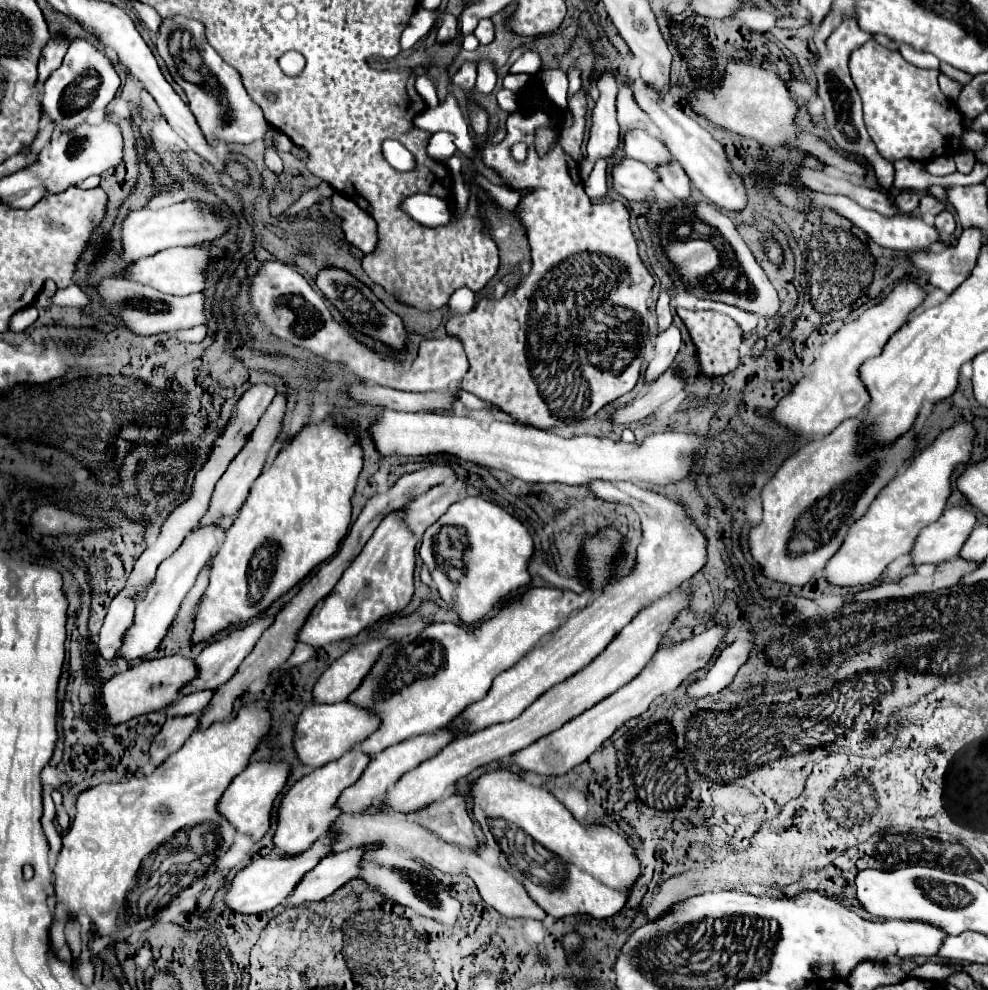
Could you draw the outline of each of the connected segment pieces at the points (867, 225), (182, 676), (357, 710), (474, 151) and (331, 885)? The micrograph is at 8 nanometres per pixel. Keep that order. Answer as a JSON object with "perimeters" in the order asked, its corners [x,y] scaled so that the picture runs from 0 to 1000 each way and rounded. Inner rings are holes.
{"perimeters":[[[[816,191],[814,193],[816,199],[820,199],[824,203],[826,209],[834,209],[834,211],[842,211],[850,217],[854,217],[858,223],[862,223],[866,229],[870,229],[872,233],[879,235],[879,239],[883,239],[891,249],[899,249],[899,252],[911,252],[911,254],[923,254],[923,252],[935,252],[935,249],[943,249],[947,245],[951,245],[951,237],[949,233],[935,225],[933,221],[929,219],[917,219],[917,217],[907,217],[907,219],[895,219],[887,213],[881,213],[881,211],[874,211],[870,209],[866,203],[854,199],[854,197],[836,197],[836,195],[828,195],[828,193],[820,193]]],[[[184,662],[146,668],[128,676],[126,680],[117,680],[113,686],[107,688],[101,702],[101,710],[107,716],[107,728],[121,730],[138,722],[154,720],[170,714],[172,710],[184,704],[184,694],[188,694],[194,686],[198,686],[198,680],[200,680],[200,674],[196,666],[190,666]]],[[[354,708],[344,710],[318,710],[310,714],[300,730],[300,742],[298,742],[298,757],[304,765],[304,769],[312,775],[326,775],[334,769],[344,767],[350,759],[366,751],[374,740],[379,740],[385,734],[385,724],[377,716],[368,716]]],[[[455,94],[451,98],[449,104],[445,104],[443,108],[439,110],[431,110],[429,114],[425,114],[419,124],[429,130],[429,132],[435,132],[435,134],[441,134],[441,132],[453,132],[453,134],[460,134],[462,136],[462,148],[466,155],[470,155],[474,161],[480,161],[484,157],[484,148],[482,144],[478,142],[476,134],[474,134],[474,120],[472,120],[472,114],[470,110],[466,108],[464,100],[460,94]]],[[[381,852],[377,856],[356,856],[346,862],[338,862],[328,866],[300,896],[300,900],[291,906],[291,914],[304,914],[310,910],[324,910],[338,902],[342,896],[360,888],[364,882],[364,872],[368,860],[389,856],[389,852]]]]}

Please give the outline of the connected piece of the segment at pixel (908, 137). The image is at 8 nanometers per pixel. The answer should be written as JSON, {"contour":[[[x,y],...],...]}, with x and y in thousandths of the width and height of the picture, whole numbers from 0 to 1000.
{"contour":[[[879,41],[862,52],[860,72],[868,96],[872,98],[877,130],[895,161],[923,161],[935,165],[945,159],[960,157],[960,146],[964,155],[974,151],[974,116],[966,102],[951,92],[951,72],[931,70],[919,64],[909,52],[899,52],[887,41]]]}

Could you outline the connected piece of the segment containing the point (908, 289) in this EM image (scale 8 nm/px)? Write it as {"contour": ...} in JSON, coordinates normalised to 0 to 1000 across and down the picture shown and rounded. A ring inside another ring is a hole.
{"contour":[[[911,284],[893,306],[879,310],[866,324],[852,328],[842,338],[842,342],[832,348],[824,365],[824,381],[810,383],[806,391],[794,403],[789,403],[787,411],[781,415],[779,421],[785,427],[800,431],[814,441],[834,441],[842,437],[852,425],[868,421],[872,417],[872,411],[881,405],[881,399],[868,379],[870,369],[877,363],[893,357],[899,342],[919,324],[919,318],[935,302],[937,294],[929,286]]]}

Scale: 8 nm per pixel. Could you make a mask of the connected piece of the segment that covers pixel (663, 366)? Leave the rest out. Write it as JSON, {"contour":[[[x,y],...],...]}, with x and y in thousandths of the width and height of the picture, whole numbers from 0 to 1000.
{"contour":[[[680,326],[664,342],[664,359],[654,373],[654,389],[658,389],[664,381],[668,381],[680,369],[686,353],[688,353],[688,332]]]}

